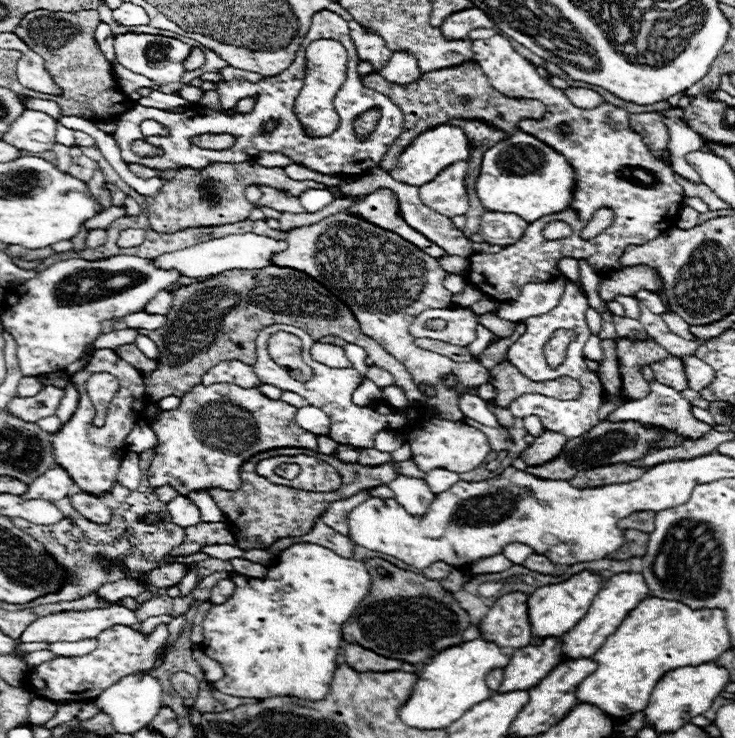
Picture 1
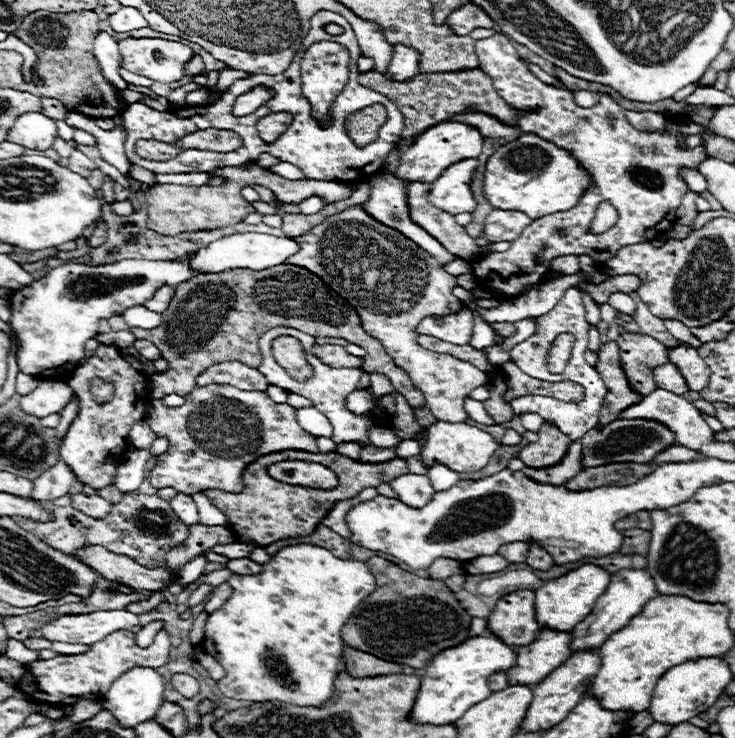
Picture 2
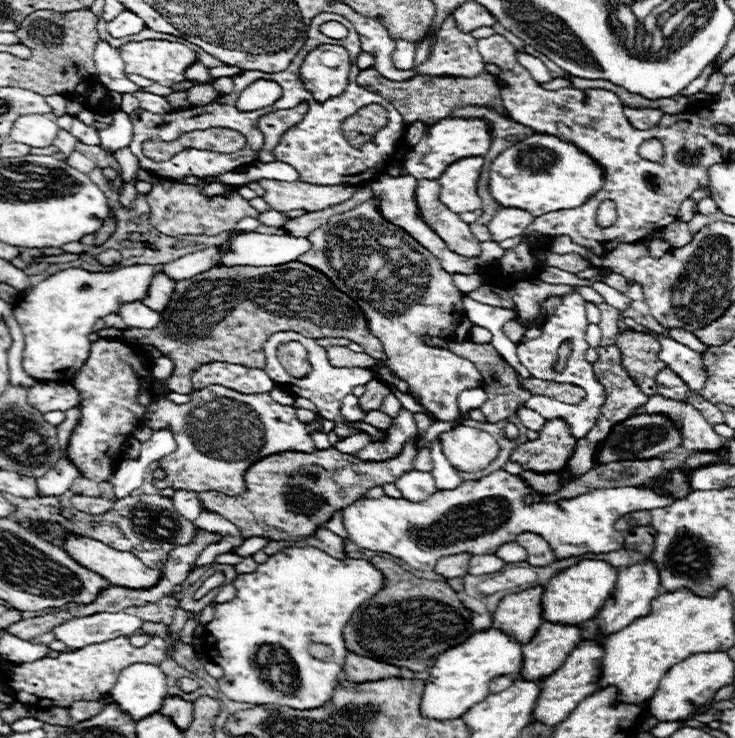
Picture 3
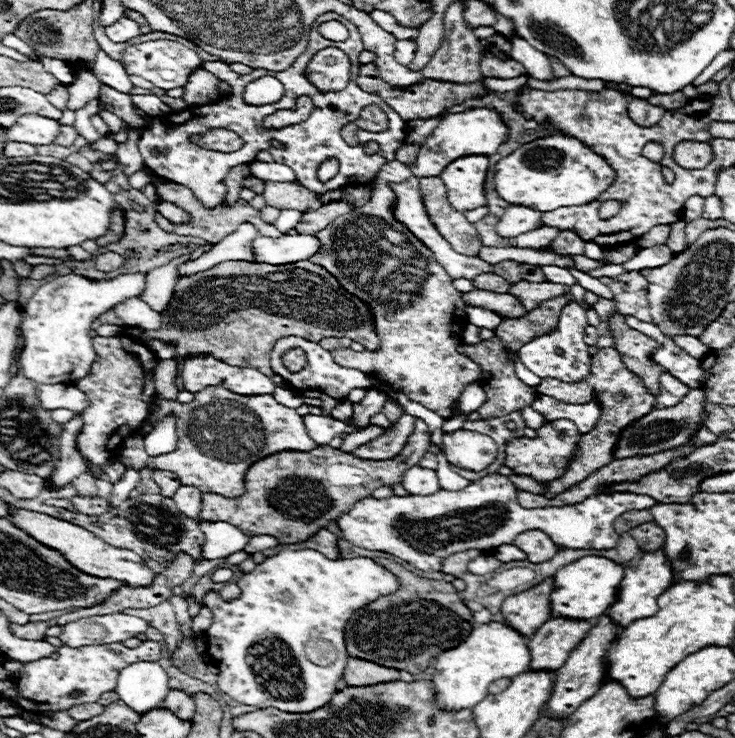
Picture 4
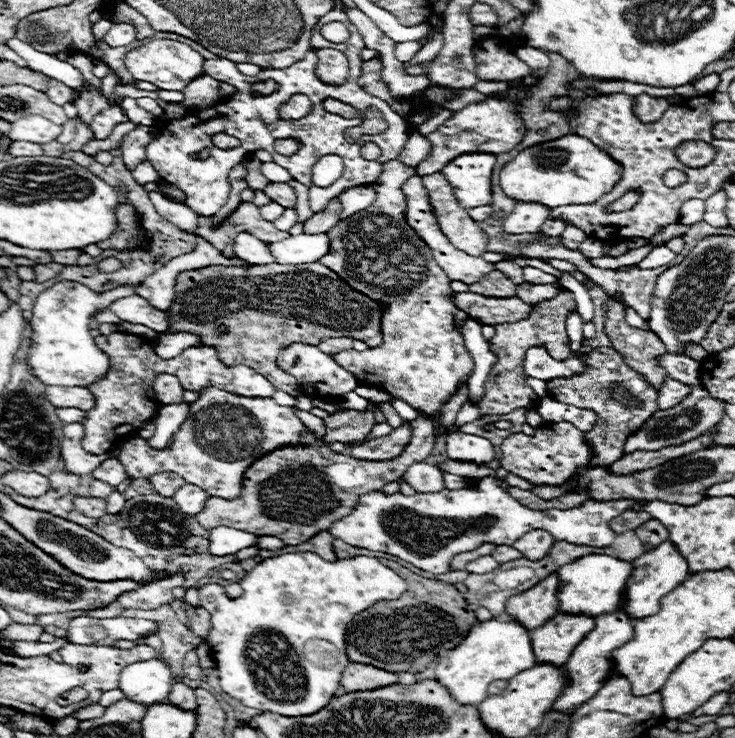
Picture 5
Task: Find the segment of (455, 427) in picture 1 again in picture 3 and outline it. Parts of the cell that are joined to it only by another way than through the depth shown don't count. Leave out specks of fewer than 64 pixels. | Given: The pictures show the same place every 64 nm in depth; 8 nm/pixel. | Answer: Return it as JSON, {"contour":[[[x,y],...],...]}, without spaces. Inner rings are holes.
{"contour":[[[456,426],[438,436],[448,462],[462,472],[480,472],[498,456],[496,440],[476,428]]]}

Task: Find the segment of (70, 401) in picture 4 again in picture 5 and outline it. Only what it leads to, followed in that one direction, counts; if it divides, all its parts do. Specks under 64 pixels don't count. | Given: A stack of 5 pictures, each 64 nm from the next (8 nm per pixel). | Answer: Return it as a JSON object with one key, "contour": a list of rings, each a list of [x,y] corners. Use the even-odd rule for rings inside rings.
{"contour":[[[46,386],[46,396],[56,408],[94,408],[96,400],[88,388],[64,388],[64,386]]]}

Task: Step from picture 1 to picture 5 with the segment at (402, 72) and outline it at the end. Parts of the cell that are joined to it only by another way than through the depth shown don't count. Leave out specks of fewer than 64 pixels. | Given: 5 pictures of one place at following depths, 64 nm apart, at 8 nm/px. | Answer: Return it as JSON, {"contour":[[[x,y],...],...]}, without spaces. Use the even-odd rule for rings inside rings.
{"contour":[[[402,42],[402,44],[396,44],[396,58],[398,58],[400,62],[406,62],[406,60],[410,60],[418,50],[420,50],[420,42]]]}

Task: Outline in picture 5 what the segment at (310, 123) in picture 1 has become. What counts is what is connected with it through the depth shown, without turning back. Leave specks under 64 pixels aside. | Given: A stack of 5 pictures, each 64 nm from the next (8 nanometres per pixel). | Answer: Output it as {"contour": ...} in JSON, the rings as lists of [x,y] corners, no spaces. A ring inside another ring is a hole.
{"contour":[[[320,48],[316,51],[318,58],[319,79],[325,84],[343,84],[348,76],[348,60],[342,52],[334,48]]]}

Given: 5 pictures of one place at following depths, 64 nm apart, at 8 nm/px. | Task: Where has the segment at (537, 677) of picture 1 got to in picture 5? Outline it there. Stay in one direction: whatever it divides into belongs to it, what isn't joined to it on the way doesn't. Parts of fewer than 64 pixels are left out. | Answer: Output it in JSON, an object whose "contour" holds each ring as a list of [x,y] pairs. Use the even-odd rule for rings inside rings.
{"contour":[[[556,614],[544,626],[530,632],[536,662],[566,664],[578,642],[596,626],[592,616]]]}

